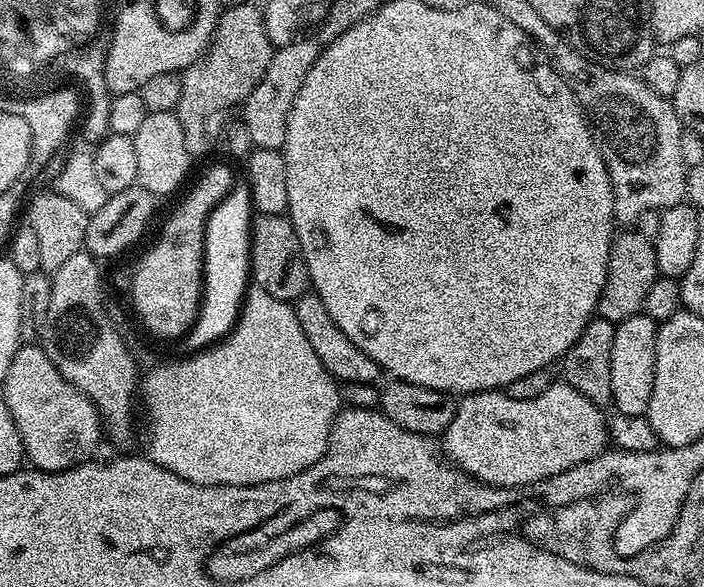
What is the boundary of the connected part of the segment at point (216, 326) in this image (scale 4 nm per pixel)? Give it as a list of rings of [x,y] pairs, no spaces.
[[[245,181],[233,183],[226,198],[214,208],[207,220],[204,236],[204,292],[195,323],[181,339],[182,352],[203,351],[231,332],[239,316],[240,305],[248,288],[251,263],[250,225],[253,213],[249,188]]]

